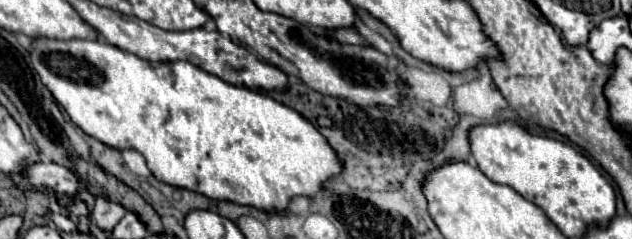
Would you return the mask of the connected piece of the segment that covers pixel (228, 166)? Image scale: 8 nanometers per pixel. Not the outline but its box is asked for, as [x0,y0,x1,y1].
[29,37,341,211]

